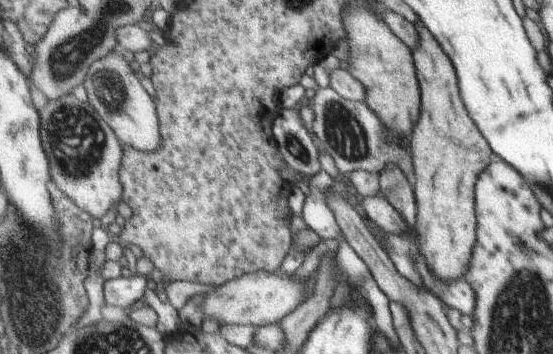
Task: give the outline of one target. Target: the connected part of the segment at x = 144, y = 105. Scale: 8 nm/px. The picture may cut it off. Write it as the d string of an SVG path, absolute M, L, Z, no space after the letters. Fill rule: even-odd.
M115 47L104 58L98 59L88 71L85 87L88 100L99 115L113 128L116 137L125 146L135 146L141 151L155 151L164 146L155 100L141 85L137 75L123 57L122 49Z

